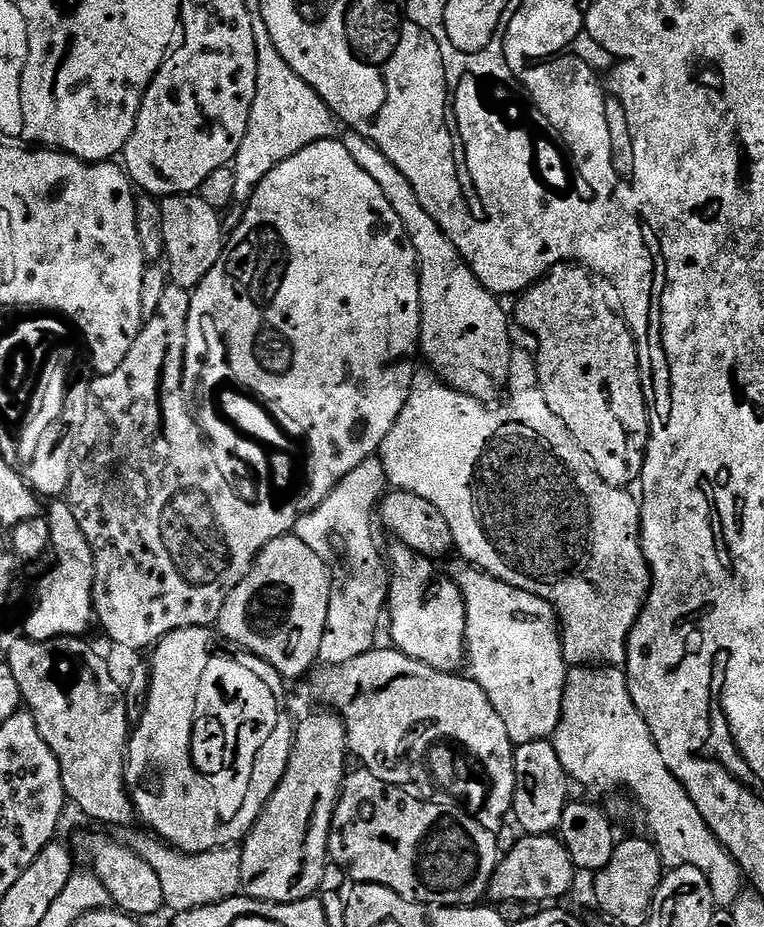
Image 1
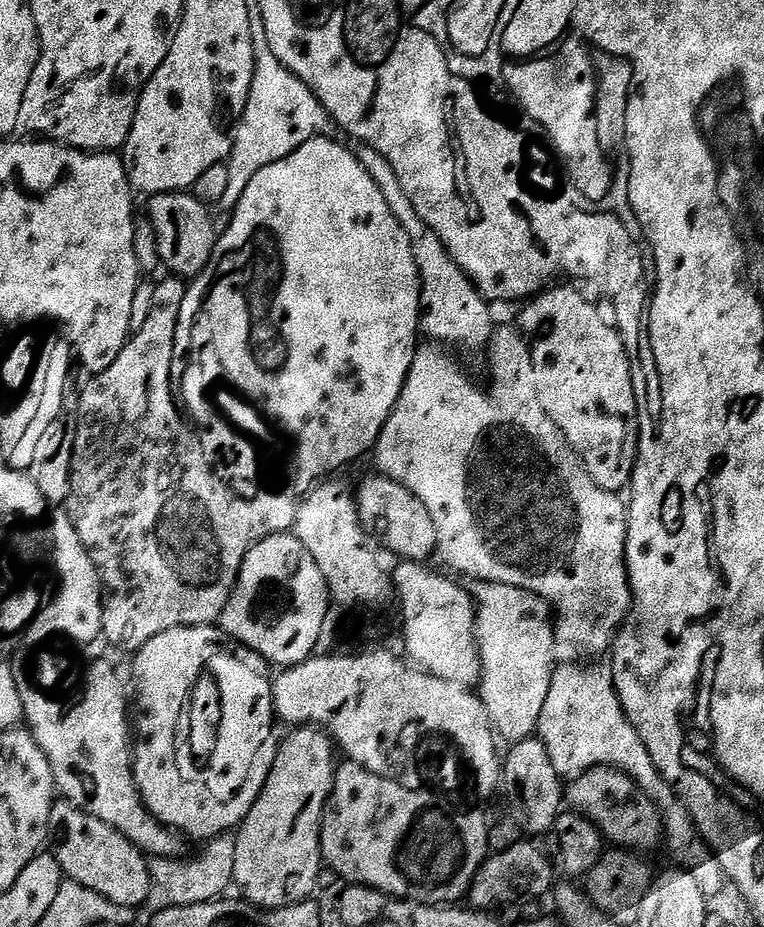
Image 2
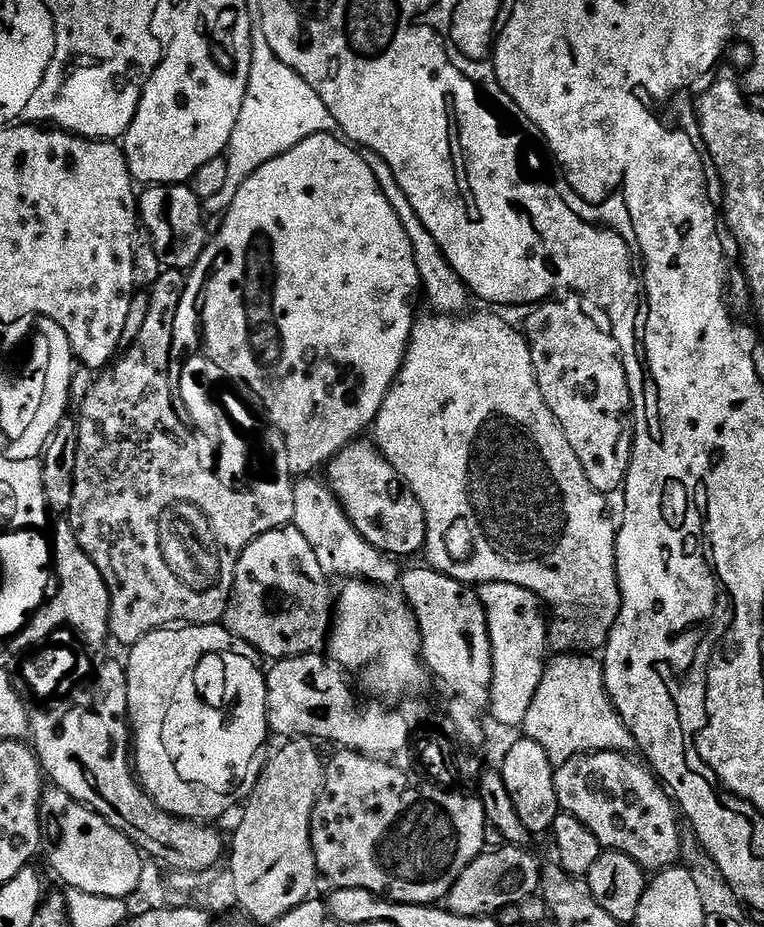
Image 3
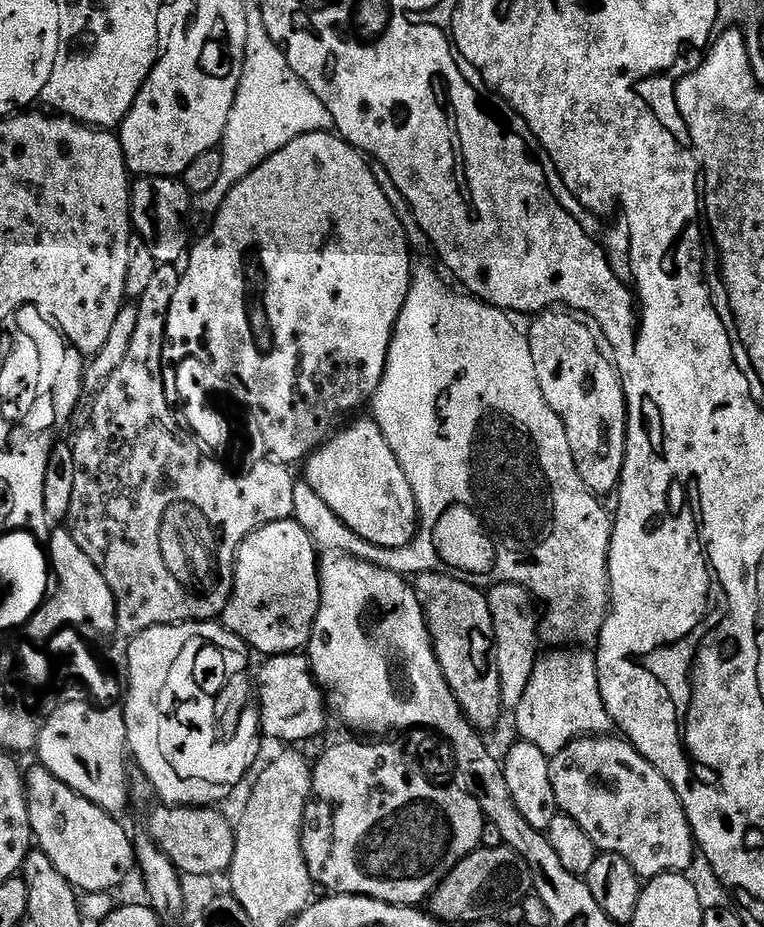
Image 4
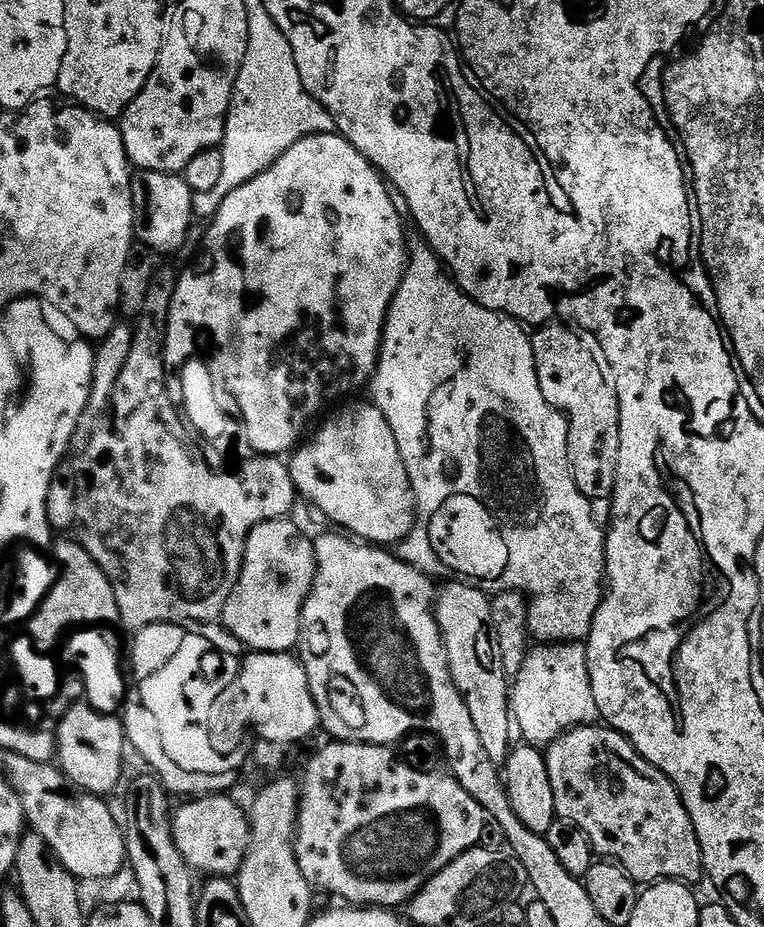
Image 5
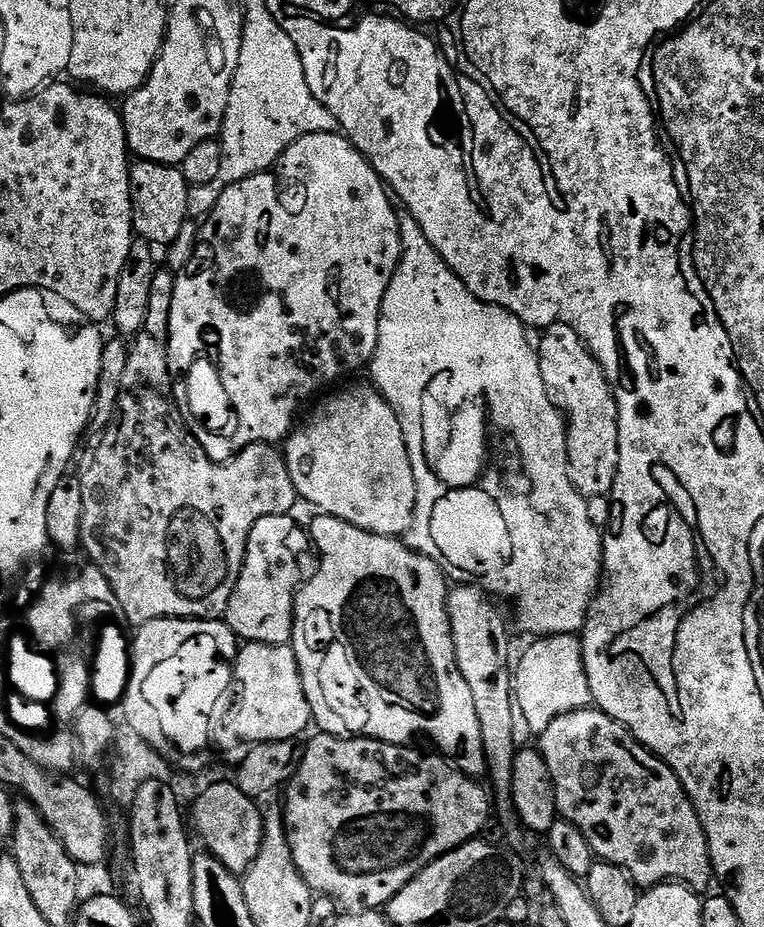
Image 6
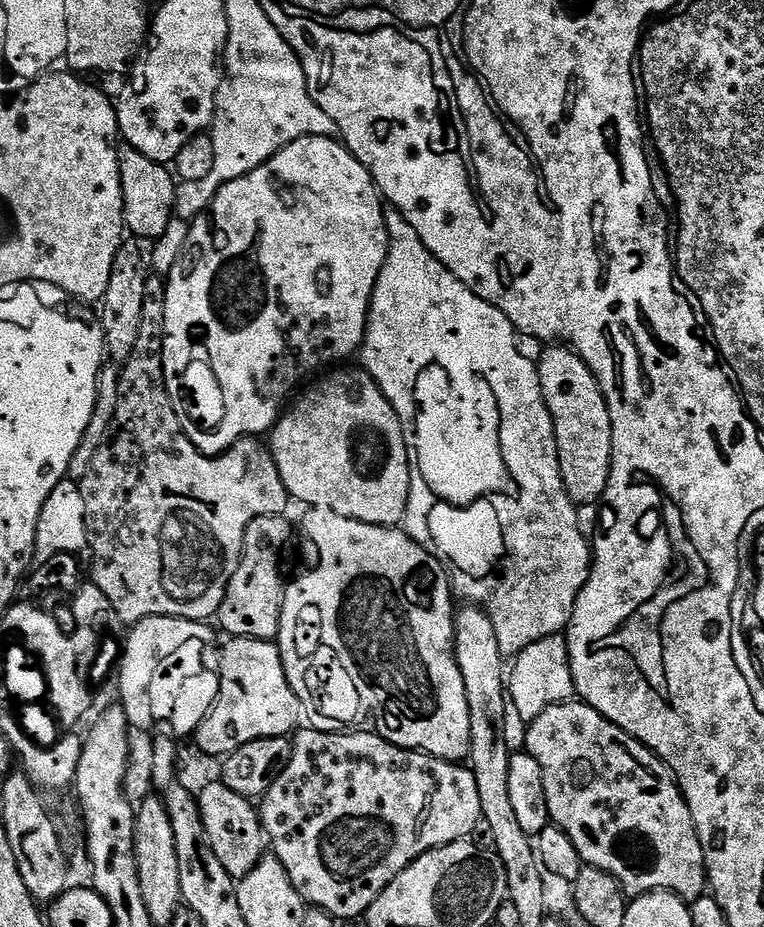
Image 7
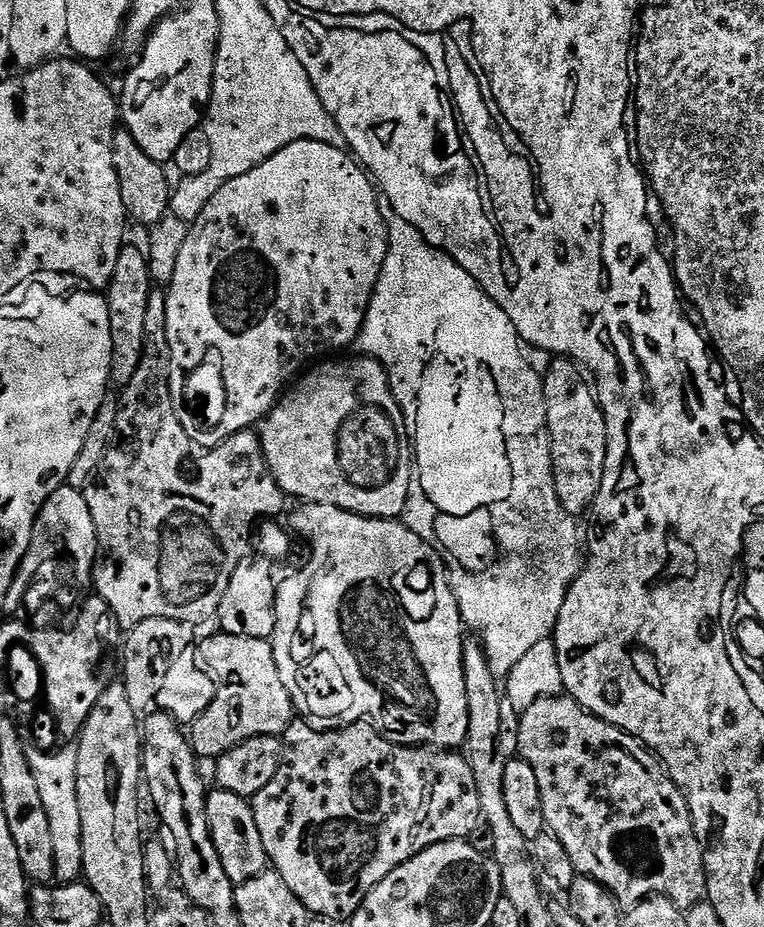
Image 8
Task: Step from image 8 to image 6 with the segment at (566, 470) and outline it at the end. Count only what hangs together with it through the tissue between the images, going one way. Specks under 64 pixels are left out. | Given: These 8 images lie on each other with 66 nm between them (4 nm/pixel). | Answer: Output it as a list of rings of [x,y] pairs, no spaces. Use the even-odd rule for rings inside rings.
[[[553,326],[543,333],[538,343],[538,359],[542,382],[546,386],[546,394],[552,407],[560,409],[566,417],[568,430],[568,474],[570,482],[580,495],[585,498],[592,496],[607,497],[614,486],[614,478],[618,470],[618,418],[616,399],[612,396],[612,388],[604,377],[604,371],[592,356],[587,344],[572,328]]]

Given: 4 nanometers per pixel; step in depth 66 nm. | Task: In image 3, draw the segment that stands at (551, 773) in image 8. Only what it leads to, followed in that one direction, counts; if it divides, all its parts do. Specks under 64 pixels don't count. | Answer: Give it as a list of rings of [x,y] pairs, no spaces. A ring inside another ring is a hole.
[[[586,752],[559,765],[554,786],[560,811],[588,827],[601,849],[626,854],[645,870],[671,868],[680,856],[681,813],[665,785],[632,758],[622,752]]]

